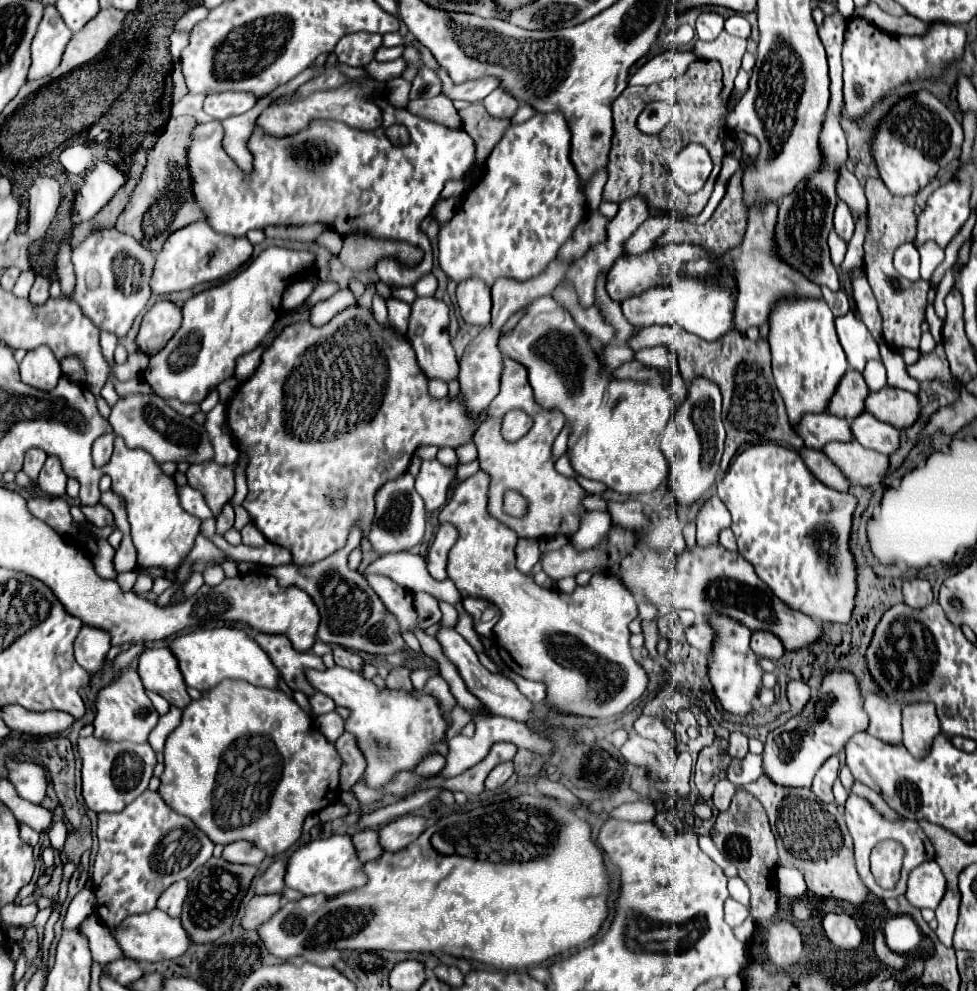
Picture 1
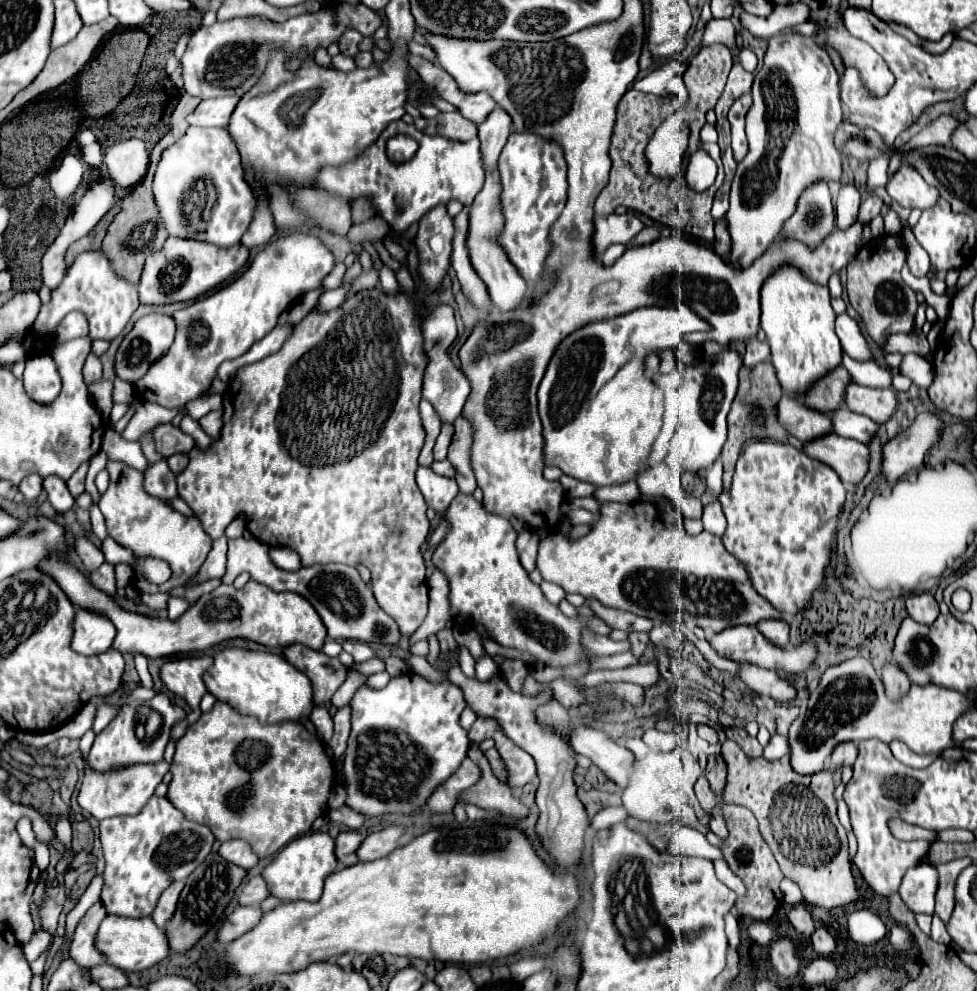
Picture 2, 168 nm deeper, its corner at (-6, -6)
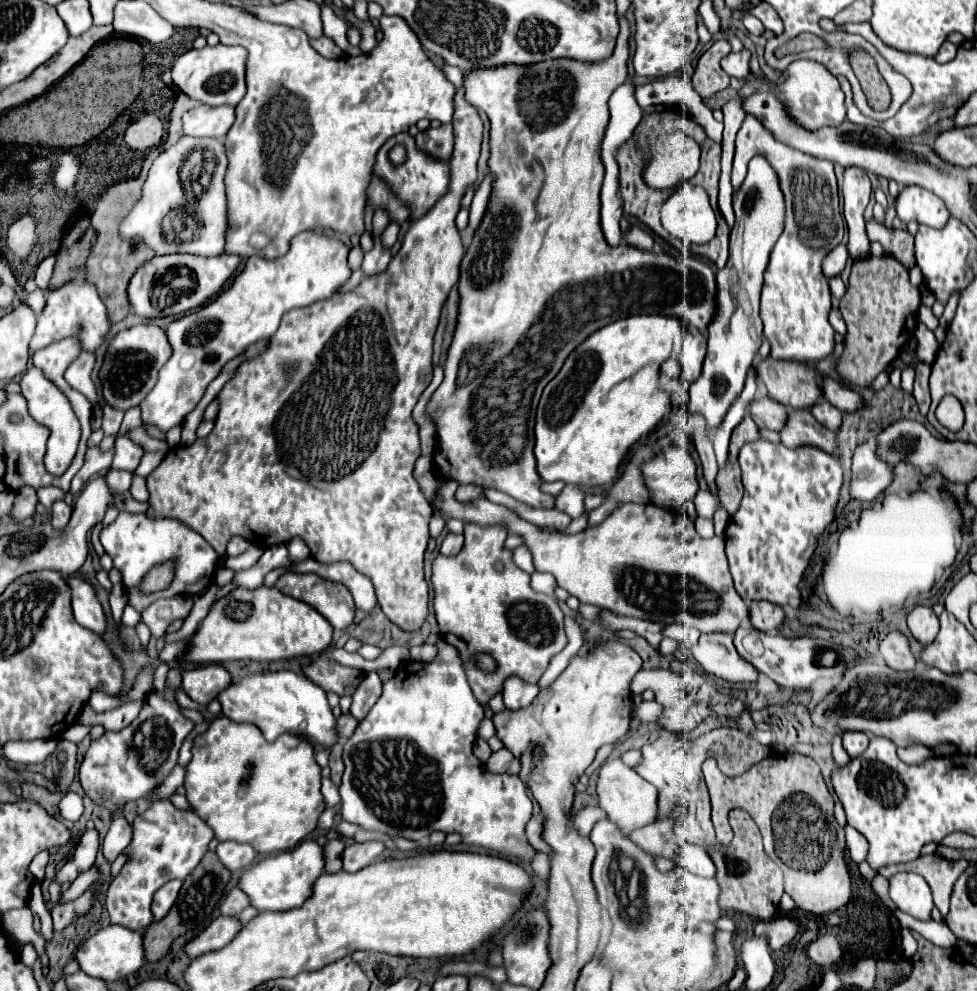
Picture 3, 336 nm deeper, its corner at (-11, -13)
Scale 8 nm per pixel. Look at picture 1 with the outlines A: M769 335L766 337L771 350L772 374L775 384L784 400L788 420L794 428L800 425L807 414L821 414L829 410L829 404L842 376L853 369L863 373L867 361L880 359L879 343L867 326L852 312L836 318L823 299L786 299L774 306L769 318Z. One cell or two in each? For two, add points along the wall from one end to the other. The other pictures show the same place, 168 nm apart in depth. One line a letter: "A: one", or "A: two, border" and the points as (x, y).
A: two, border (835, 319), (834, 326), (838, 342), (844, 351), (846, 362), (850, 368)

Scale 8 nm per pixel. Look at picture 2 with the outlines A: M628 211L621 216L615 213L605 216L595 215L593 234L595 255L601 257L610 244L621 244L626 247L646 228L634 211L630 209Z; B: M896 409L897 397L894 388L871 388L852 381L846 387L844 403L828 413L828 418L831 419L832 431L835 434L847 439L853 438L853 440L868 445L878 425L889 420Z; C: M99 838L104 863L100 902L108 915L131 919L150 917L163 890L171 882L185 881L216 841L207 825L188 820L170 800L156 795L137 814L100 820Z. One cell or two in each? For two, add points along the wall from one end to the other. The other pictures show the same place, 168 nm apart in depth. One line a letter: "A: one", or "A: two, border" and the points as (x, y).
A: one
B: two, border (842, 404), (852, 411), (862, 413), (878, 424)
C: one

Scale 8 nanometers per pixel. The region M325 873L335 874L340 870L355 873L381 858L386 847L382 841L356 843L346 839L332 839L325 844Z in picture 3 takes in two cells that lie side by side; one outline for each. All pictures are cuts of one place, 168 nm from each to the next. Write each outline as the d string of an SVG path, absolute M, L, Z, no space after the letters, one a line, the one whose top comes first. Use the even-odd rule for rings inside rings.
M332 839L325 844L324 853L325 853L325 873L335 874L339 873L340 870L343 870L343 854L346 850L348 840Z
M374 840L365 843L348 841L343 854L343 870L355 873L359 869L364 869L381 858L384 851L386 851L386 847L382 841Z

